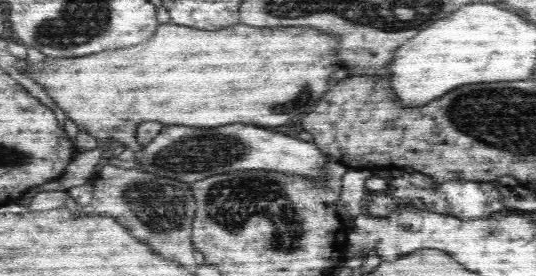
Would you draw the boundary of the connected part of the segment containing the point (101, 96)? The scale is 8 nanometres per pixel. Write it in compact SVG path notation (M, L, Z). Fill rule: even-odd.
M161 25L151 39L135 47L75 59L49 59L29 65L23 75L45 87L55 105L99 144L104 145L107 139L112 139L117 149L128 148L138 153L141 146L136 131L145 121L199 128L229 123L277 127L303 111L309 113L323 93L327 93L327 77L339 69L337 57L333 55L335 45L335 37L315 29L255 29L235 25L219 31L199 31L183 25Z

